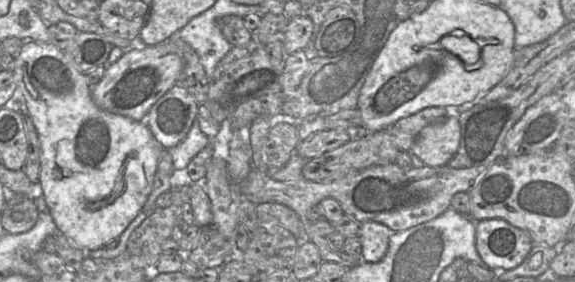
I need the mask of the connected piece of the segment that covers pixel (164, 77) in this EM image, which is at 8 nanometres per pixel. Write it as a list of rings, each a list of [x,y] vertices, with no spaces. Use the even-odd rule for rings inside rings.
[[[169,39],[143,49],[126,50],[106,70],[102,79],[91,87],[91,96],[103,110],[144,121],[153,104],[178,83],[182,69],[183,60]]]

